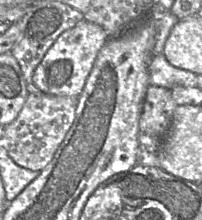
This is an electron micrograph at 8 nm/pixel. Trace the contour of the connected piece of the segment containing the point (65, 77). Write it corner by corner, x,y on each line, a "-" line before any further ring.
85,19
66,30
56,39
36,67
32,77
31,90
35,89
48,95
78,98
93,68
98,52
107,40
108,36
100,26

